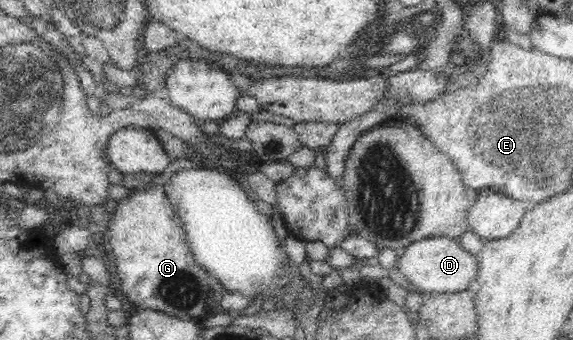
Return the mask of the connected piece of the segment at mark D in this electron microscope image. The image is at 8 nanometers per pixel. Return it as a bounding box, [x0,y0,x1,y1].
[395,237,479,293]

